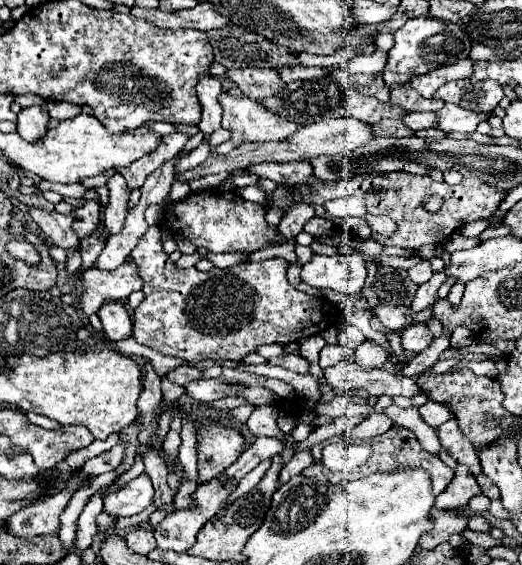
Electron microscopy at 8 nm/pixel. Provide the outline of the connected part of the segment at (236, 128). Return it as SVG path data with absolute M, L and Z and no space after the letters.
M222 92L220 104L224 108L222 128L226 128L232 134L232 138L226 144L218 146L220 154L228 154L234 146L240 146L242 142L282 142L282 140L290 138L290 134L294 134L294 130L298 130L298 124L294 124L286 118L280 118L280 116L272 116L270 110L264 110L260 104L256 104L250 98L232 98L226 92Z

